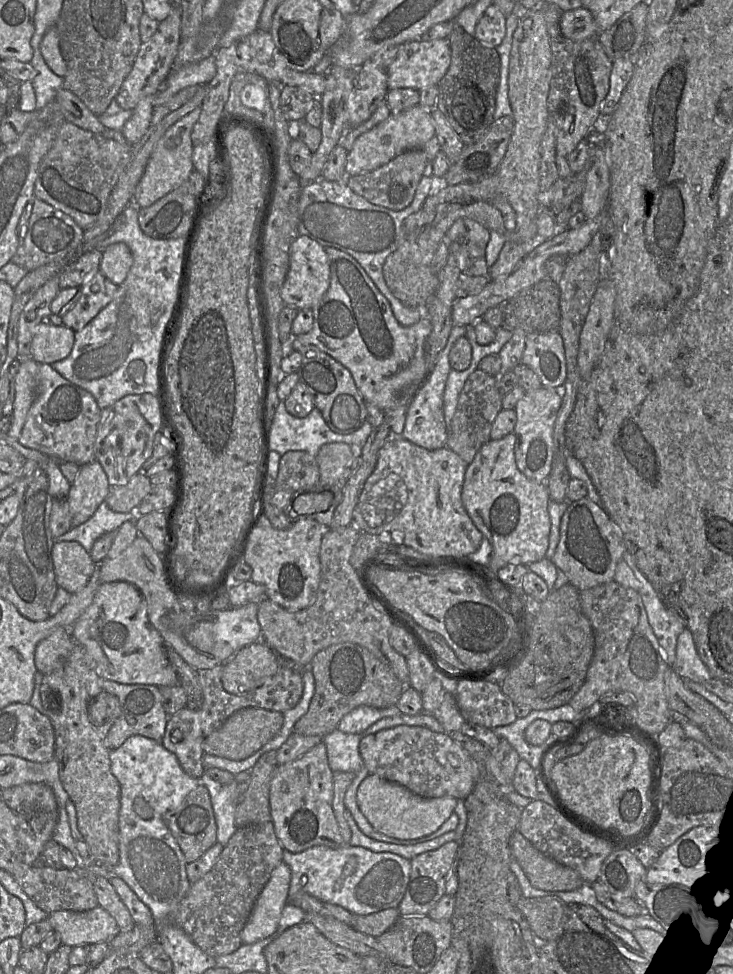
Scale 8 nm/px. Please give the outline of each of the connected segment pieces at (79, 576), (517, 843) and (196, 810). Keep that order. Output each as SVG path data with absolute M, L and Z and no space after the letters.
M76 541L55 543L52 559L58 586L70 594L85 587L97 567L91 554Z
M517 830L511 835L509 846L511 857L519 863L537 889L567 892L585 883L578 872L540 852Z
M199 784L181 803L163 816L164 823L176 839L187 863L200 858L217 842L217 825L208 789Z

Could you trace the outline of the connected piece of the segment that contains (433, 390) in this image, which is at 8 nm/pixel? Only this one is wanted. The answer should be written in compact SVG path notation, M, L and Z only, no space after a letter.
M454 325L452 327L444 348L436 358L433 369L428 373L409 404L402 437L417 446L428 450L436 450L446 446L447 428L444 419L443 393L448 374L452 369L449 362L449 352L457 339L465 334L466 326Z

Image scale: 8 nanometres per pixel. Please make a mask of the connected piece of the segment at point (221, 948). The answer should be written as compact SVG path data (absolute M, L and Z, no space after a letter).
M272 821L237 828L211 870L191 884L172 912L172 922L208 955L218 957L233 953L243 944L241 932L257 897L273 870L283 861L283 850Z

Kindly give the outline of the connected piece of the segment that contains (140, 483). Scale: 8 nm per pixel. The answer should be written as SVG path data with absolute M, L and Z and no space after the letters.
M144 472L137 473L130 481L120 487L112 487L105 499L115 512L135 512L141 501L151 490L150 477Z

